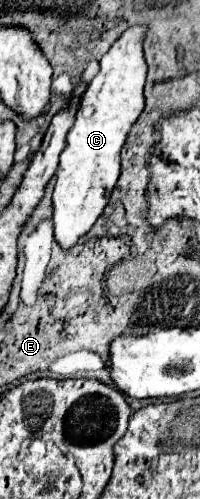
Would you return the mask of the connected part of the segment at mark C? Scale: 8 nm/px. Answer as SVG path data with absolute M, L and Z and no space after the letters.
M129 26L101 58L97 76L89 82L81 96L75 126L67 136L67 146L61 152L57 170L57 186L53 192L53 222L55 240L61 248L71 248L79 236L87 234L109 202L111 190L119 178L119 152L127 132L143 112L143 86L147 64L143 58L147 26Z

